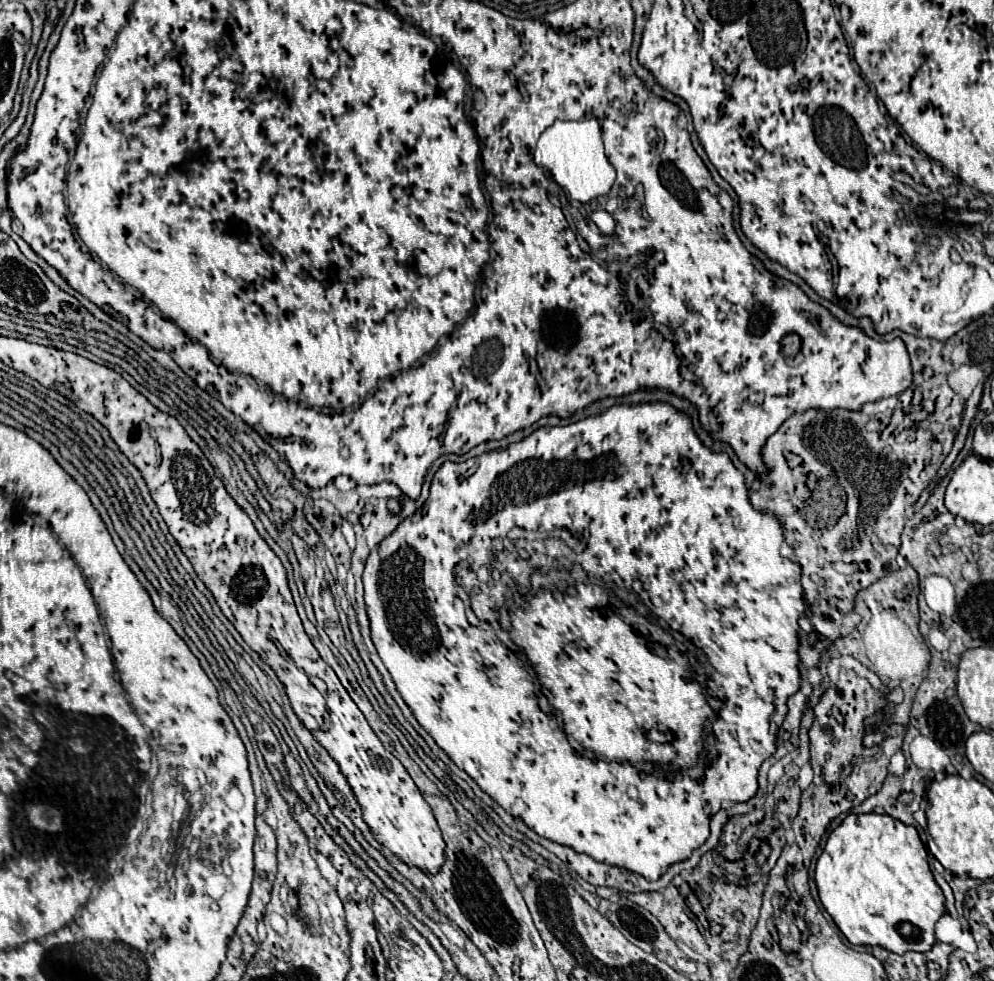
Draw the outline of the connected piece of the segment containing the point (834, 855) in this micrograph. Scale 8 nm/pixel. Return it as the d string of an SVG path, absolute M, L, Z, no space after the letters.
M847 815L843 823L831 831L825 849L817 859L815 883L821 905L833 917L835 925L851 945L879 945L897 955L907 951L929 951L933 947L933 927L945 913L945 897L929 871L927 849L921 843L915 827L889 815Z

